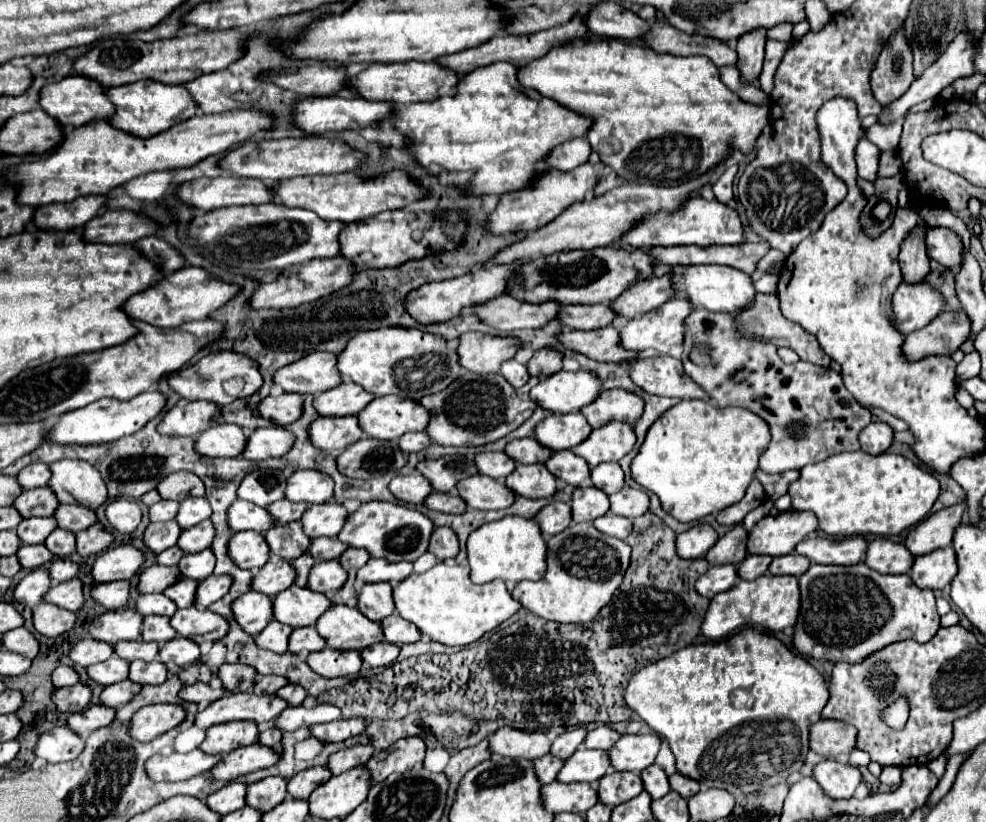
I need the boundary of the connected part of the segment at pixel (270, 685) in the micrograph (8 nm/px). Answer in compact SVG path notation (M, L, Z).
M267 675L267 677L261 677L255 687L253 687L253 693L255 695L263 695L263 693L277 693L283 685L287 685L289 681L285 677L277 677L277 675Z

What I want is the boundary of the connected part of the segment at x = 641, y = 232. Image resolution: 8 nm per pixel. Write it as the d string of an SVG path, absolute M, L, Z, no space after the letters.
M693 197L685 201L685 209L677 209L677 213L657 213L657 217L645 217L637 229L629 229L619 245L631 245L633 249L653 247L653 245L697 245L697 247L711 247L711 245L739 245L743 243L743 227L739 215L719 201L705 201L703 197Z

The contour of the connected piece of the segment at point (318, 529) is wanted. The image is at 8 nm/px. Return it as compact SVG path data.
M321 503L321 505L311 505L305 515L301 517L303 531L307 537L317 539L317 537L337 537L341 527L345 525L345 517L349 517L349 511L337 503Z

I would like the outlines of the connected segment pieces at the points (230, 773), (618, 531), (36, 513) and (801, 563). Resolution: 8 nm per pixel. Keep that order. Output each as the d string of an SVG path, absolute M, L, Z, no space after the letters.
M247 745L245 749L235 749L233 753L227 753L215 767L213 777L223 781L233 781L245 773L267 769L275 765L281 759L281 753L275 749L269 749L267 745Z
M605 513L603 517L595 519L593 525L605 533L605 535L611 535L611 537L617 537L617 539L627 539L629 533L633 531L633 521L627 519L627 517L619 517L615 513Z
M47 487L23 491L21 497L17 497L17 501L15 501L15 509L25 519L29 519L29 517L53 517L57 505L59 505L59 501L57 501L55 493L49 491Z
M789 553L789 555L783 555L783 557L775 557L771 567L769 567L769 573L771 575L795 575L799 577L801 573L805 573L809 569L811 561L797 555L797 553Z

